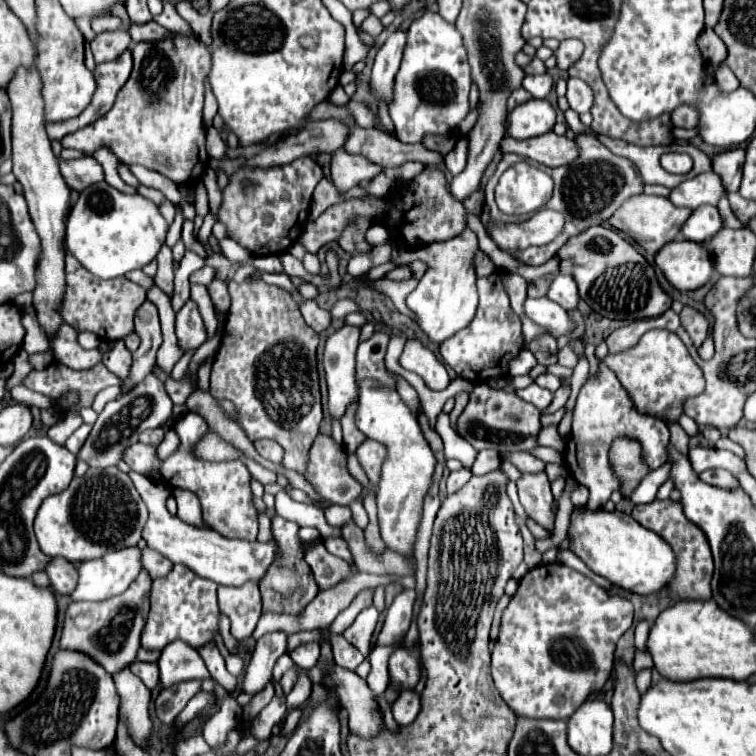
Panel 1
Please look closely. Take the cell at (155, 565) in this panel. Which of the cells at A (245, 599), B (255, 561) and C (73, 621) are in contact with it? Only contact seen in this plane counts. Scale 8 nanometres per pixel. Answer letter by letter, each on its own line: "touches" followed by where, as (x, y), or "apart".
A: apart
B: touches (161, 554)
C: touches (148, 573)

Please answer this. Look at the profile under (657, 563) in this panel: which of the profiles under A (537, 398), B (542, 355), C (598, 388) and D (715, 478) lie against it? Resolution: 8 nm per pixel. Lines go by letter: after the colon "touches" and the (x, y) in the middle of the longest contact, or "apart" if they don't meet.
A: apart
B: apart
C: touches (592, 509)
D: apart

